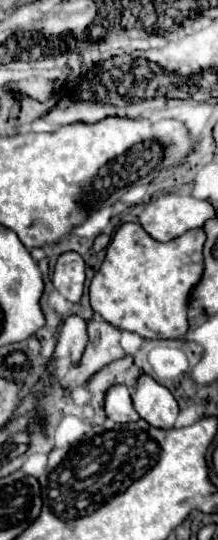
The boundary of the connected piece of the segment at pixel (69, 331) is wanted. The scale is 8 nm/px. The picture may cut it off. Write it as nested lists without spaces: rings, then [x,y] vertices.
[[[69,316],[63,322],[61,336],[55,348],[55,358],[69,358],[73,366],[79,364],[87,346],[87,324],[79,316]]]

